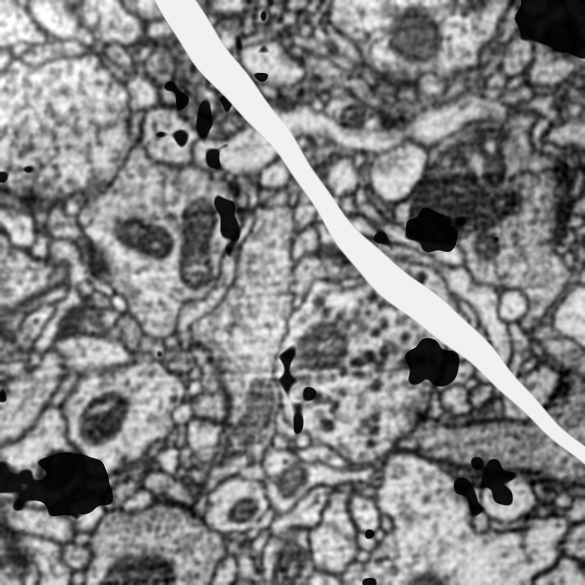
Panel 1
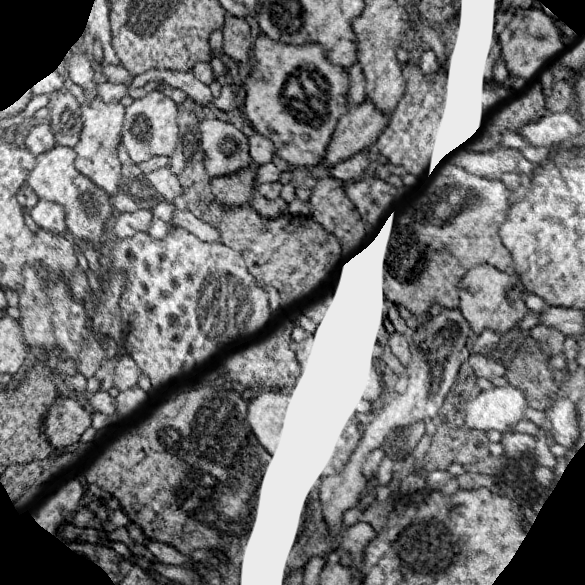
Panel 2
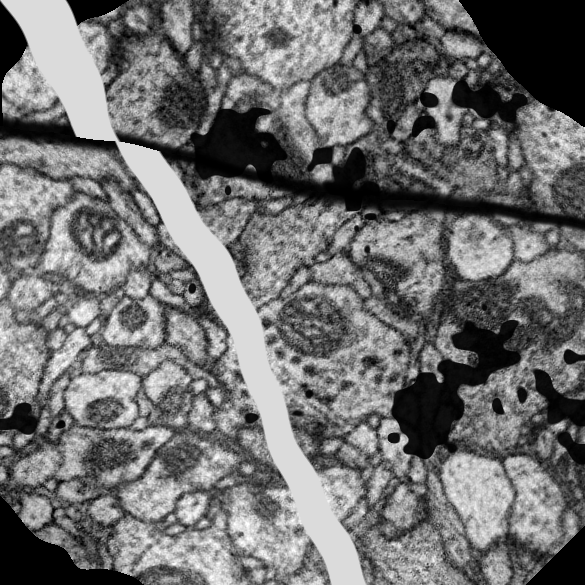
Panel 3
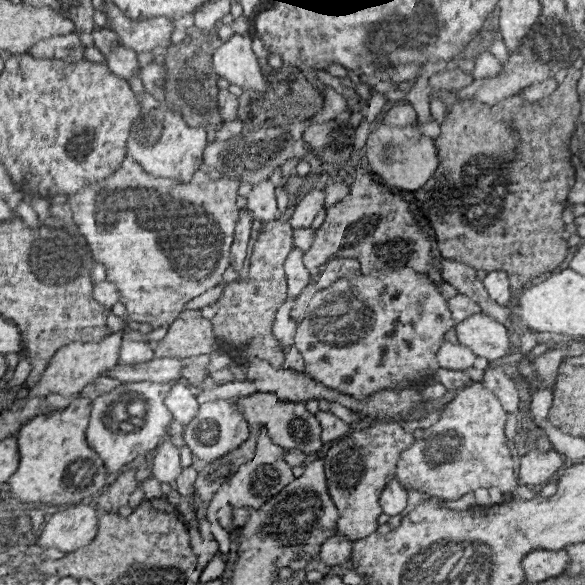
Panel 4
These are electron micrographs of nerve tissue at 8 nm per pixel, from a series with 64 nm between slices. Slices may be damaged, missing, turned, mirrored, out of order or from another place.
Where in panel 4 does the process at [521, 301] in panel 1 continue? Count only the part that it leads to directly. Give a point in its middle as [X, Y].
[497, 283]

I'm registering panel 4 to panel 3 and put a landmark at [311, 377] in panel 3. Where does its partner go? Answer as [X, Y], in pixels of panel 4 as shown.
[377, 354]

